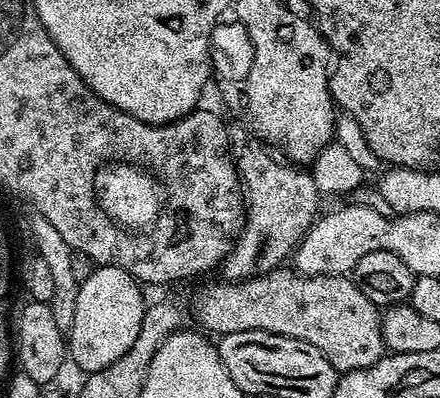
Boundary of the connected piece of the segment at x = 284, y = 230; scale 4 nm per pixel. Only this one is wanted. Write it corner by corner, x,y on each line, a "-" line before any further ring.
244,147
235,152
236,171
240,174
240,181
244,188
244,201
246,214
244,216
244,229
231,253
224,258
222,264
223,278
228,281
252,279
256,275
265,275
277,270
284,258
291,256
303,239
306,232
312,228
318,218
316,202
321,201
322,195
317,191
311,174
283,158
271,155
264,147

